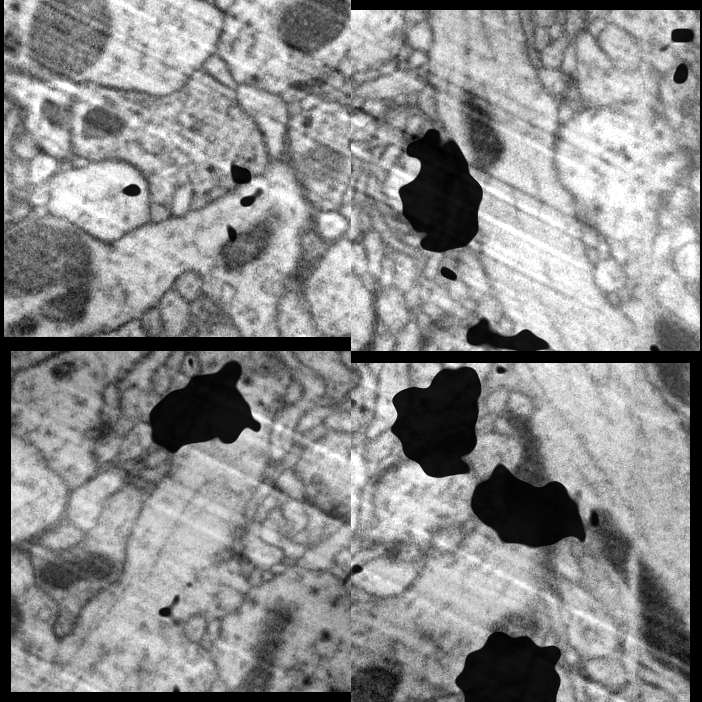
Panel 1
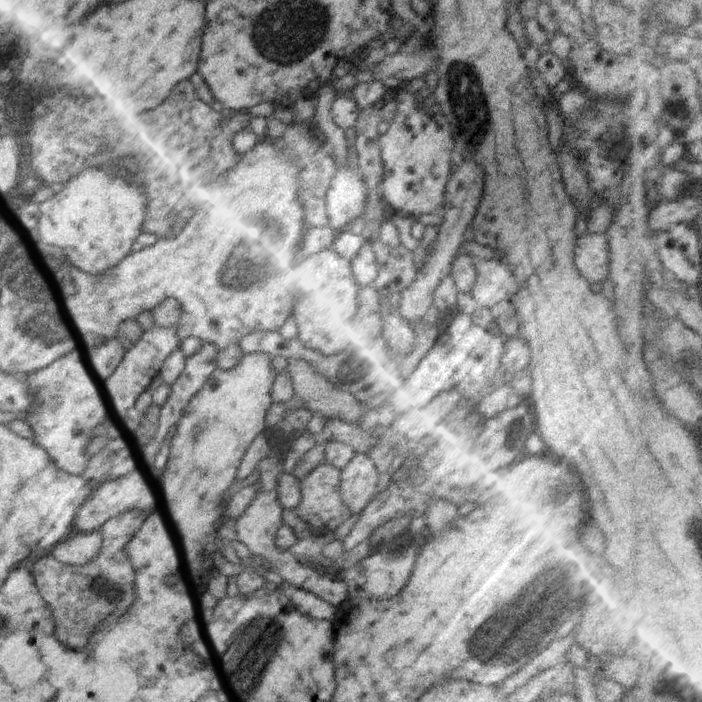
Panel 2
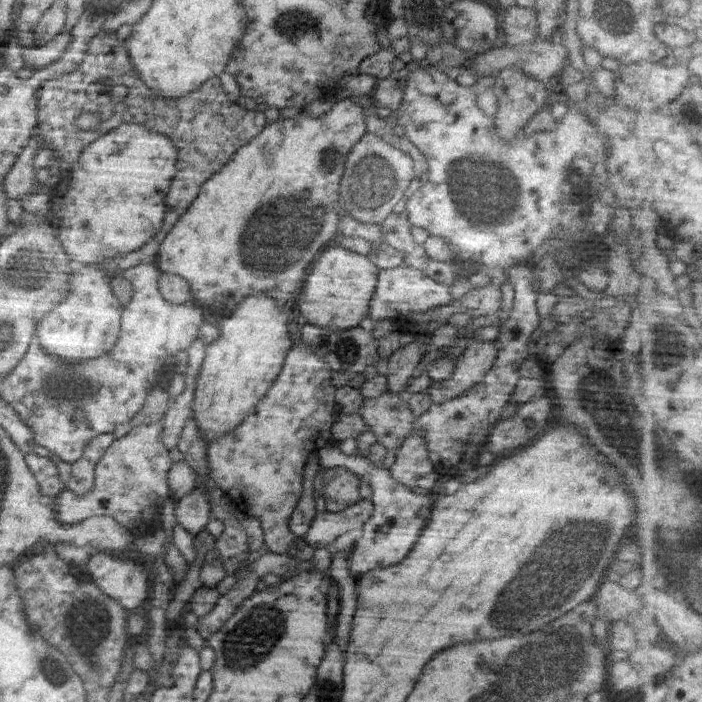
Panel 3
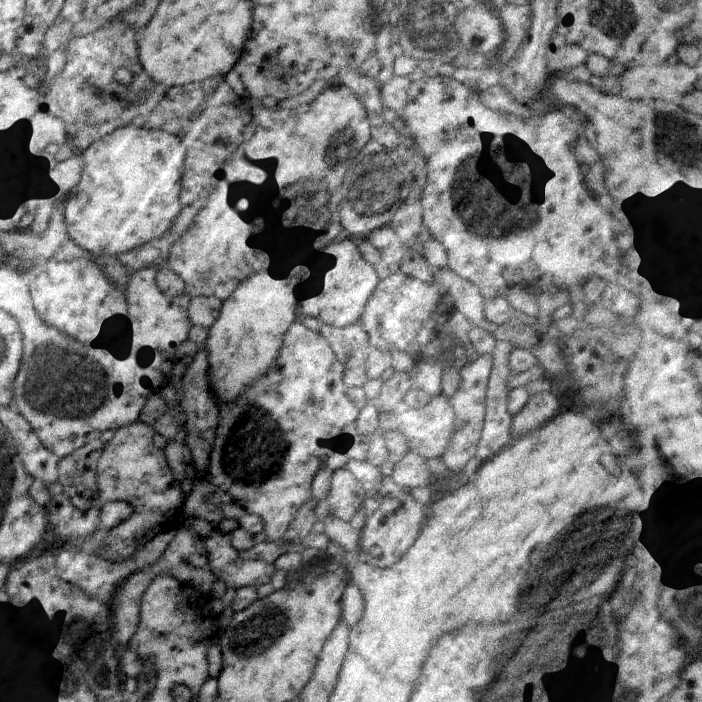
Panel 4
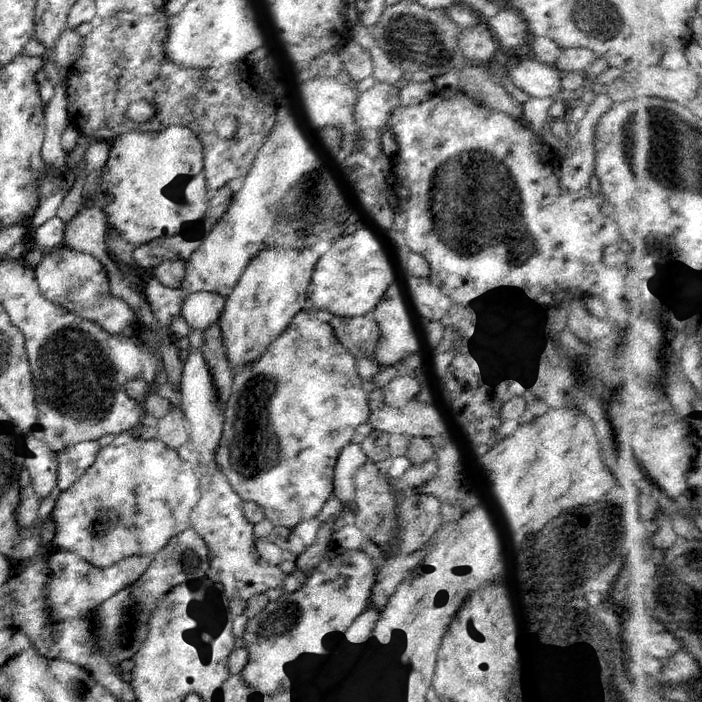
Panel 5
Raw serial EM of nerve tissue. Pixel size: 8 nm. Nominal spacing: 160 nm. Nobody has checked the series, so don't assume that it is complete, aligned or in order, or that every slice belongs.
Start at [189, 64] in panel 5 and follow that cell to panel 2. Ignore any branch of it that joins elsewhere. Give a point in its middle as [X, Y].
[135, 52]

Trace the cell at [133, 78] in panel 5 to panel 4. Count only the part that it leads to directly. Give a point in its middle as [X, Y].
[212, 122]

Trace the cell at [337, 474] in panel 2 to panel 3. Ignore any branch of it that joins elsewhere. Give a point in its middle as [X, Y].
[341, 489]

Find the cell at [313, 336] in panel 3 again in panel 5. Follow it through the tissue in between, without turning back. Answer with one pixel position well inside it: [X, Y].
[359, 335]

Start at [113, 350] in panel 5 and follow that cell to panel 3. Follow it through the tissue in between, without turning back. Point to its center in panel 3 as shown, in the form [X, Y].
[45, 393]

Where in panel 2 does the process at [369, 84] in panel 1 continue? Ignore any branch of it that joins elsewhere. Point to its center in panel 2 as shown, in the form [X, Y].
[404, 67]

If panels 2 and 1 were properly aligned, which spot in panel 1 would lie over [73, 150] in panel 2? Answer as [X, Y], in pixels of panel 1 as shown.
[85, 121]

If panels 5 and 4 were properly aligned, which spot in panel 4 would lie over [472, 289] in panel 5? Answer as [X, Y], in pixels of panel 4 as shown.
[492, 281]

